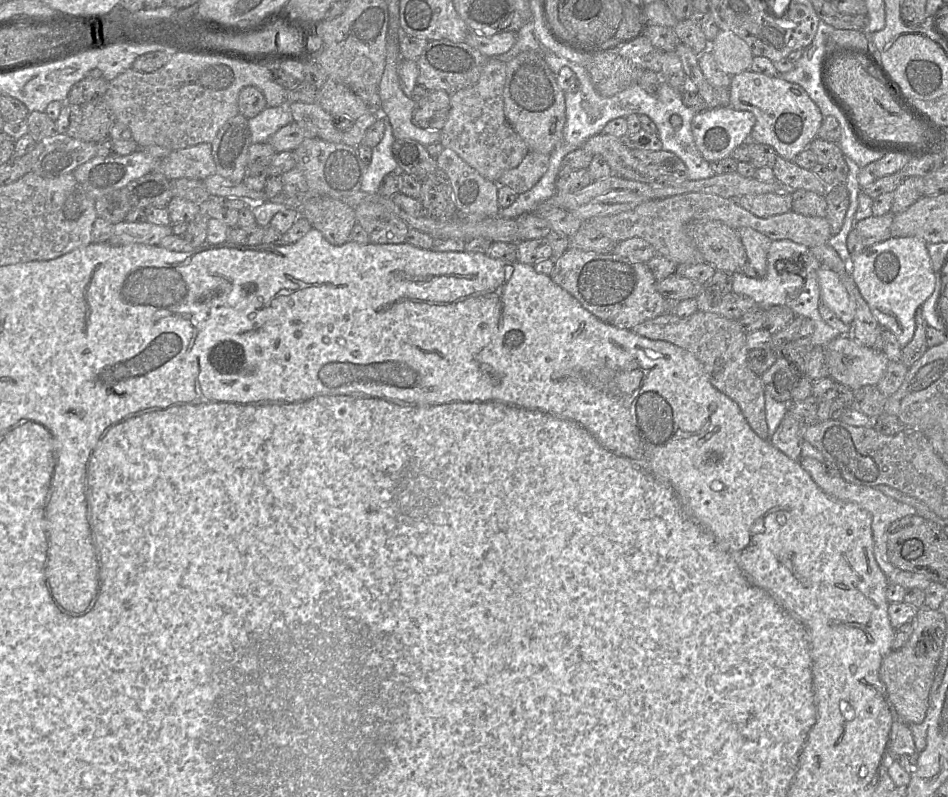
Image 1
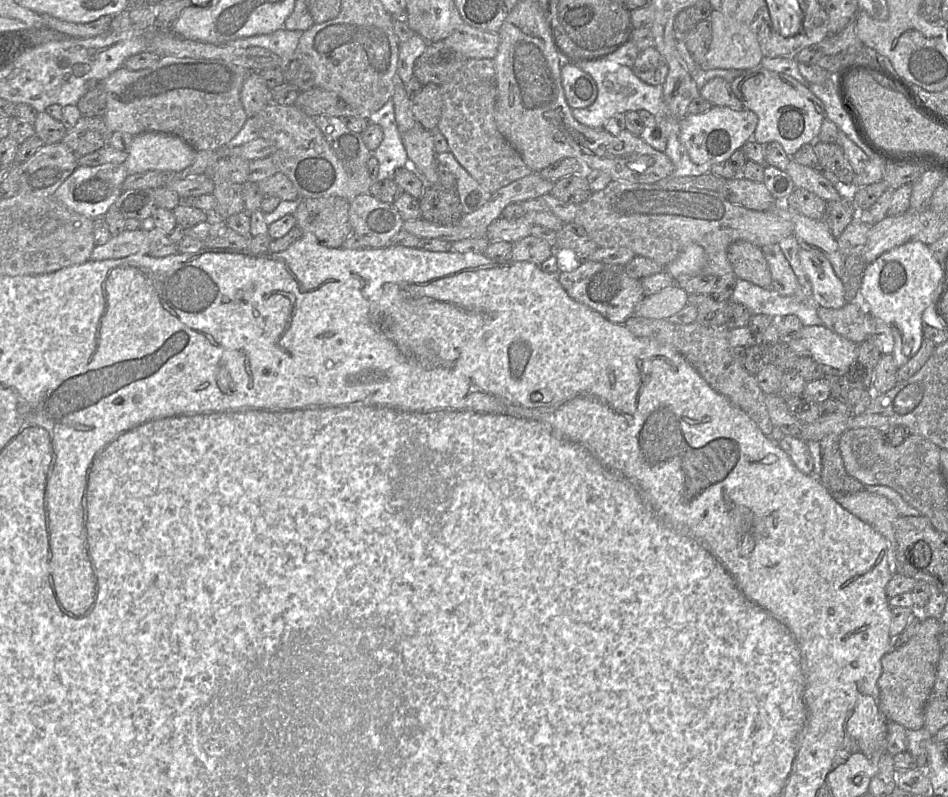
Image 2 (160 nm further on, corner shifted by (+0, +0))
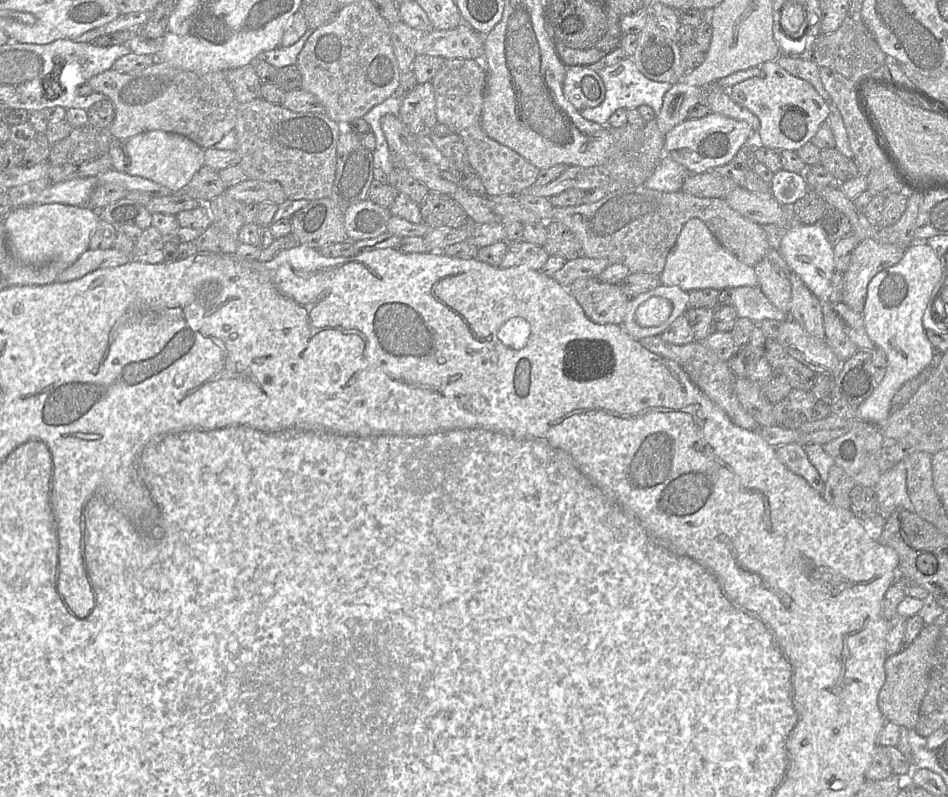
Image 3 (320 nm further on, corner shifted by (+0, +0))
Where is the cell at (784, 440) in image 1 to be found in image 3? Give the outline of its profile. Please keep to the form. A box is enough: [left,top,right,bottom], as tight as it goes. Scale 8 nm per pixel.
[776,443,825,493]

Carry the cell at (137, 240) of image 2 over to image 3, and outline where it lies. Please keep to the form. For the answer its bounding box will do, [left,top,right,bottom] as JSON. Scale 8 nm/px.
[56,247,132,282]

